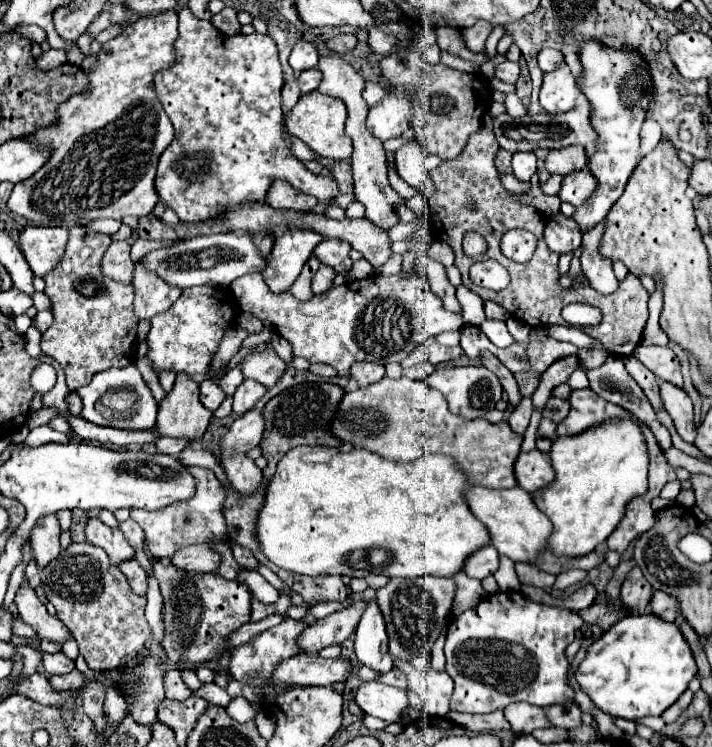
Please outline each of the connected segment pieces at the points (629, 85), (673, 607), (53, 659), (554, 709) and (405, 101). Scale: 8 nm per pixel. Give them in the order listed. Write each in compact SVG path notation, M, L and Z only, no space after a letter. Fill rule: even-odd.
M589 40L581 46L579 58L583 64L581 90L591 102L591 122L595 132L599 134L599 146L589 164L599 184L597 190L581 206L577 206L573 214L573 220L577 222L581 232L589 232L605 220L609 208L617 202L631 172L635 170L639 156L639 128L643 124L645 110L653 102L653 84L649 84L647 66L635 52L605 48L595 40Z
M657 590L653 592L653 598L649 602L649 610L659 616L661 620L665 622L675 622L677 614L679 614L679 608L677 608L677 600L673 600L673 596Z
M41 652L41 662L45 666L45 672L49 676L53 674L69 674L71 670L75 670L75 662L71 658L67 658L63 652L57 652L57 654L45 654Z
M573 702L549 706L547 716L549 716L553 726L565 728L565 730L575 730L575 728L579 728L583 724L581 722L581 710Z
M391 88L387 96L369 110L367 128L379 140L399 138L409 128L413 116L411 100L405 88Z

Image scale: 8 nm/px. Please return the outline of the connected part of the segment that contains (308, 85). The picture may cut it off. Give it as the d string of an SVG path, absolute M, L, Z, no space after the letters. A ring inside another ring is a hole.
M317 68L301 72L301 74L299 74L299 78L297 78L297 84L299 84L299 90L301 90L301 94L307 94L307 92L313 92L313 90L317 90L319 82L321 82L321 72L319 72Z

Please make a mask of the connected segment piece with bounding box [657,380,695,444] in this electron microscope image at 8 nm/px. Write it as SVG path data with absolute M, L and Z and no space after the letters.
M657 380L657 386L659 386L659 392L661 392L663 406L671 414L679 436L685 442L693 444L693 440L695 440L695 422L693 422L691 398L685 394L683 388L679 388L675 384L669 384L665 380Z

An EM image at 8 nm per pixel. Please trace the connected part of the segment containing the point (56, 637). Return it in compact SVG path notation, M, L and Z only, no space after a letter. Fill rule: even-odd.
M27 582L21 584L15 596L15 604L19 608L19 616L37 632L39 640L51 640L63 646L71 638L71 632L67 630L67 626L59 618L47 612L47 608L39 602L35 590Z

